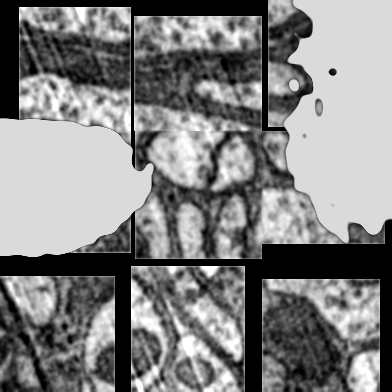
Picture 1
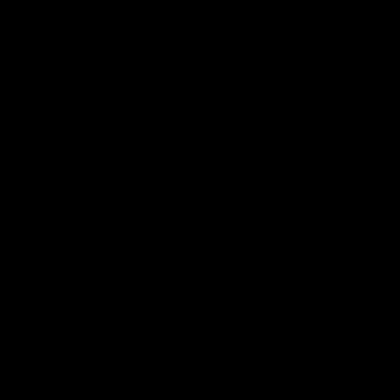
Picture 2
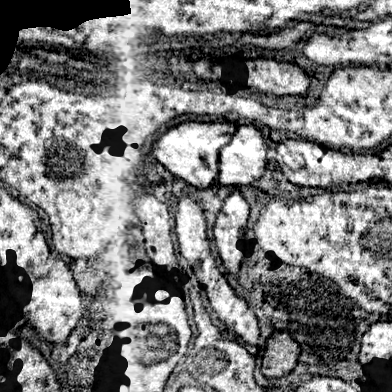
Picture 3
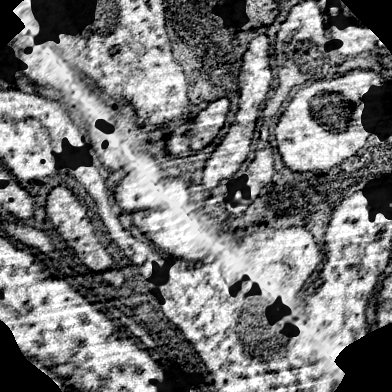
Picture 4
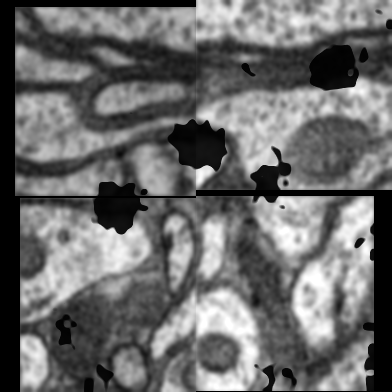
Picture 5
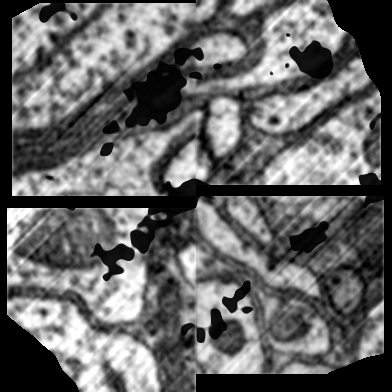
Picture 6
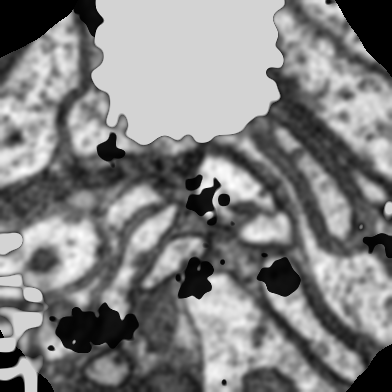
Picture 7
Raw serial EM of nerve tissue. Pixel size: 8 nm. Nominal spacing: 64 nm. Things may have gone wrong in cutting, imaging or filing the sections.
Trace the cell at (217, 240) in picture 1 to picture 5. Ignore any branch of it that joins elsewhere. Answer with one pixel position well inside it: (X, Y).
(176, 229)

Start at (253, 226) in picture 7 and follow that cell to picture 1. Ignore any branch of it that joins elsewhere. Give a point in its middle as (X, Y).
(235, 164)

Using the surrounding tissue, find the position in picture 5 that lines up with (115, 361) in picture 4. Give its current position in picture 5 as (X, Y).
(248, 18)

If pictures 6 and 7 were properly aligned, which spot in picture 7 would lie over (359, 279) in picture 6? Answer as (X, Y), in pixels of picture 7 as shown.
(122, 381)

